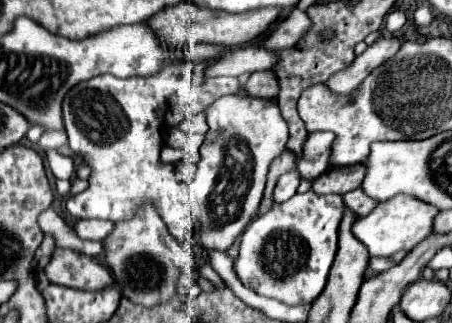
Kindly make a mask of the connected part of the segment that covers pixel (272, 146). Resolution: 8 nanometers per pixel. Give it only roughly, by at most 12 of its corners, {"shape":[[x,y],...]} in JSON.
{"shape":[[276,100],[206,108],[198,238],[228,250],[258,212],[288,126]]}

